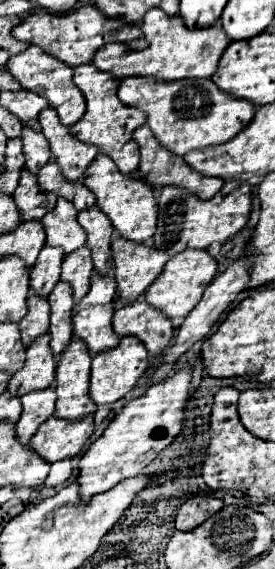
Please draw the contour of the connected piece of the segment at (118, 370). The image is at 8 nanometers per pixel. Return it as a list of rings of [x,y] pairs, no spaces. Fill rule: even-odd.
[[[125,336],[121,338],[119,346],[105,350],[93,358],[93,368],[91,368],[91,398],[97,406],[103,404],[113,404],[121,400],[143,376],[143,372],[149,366],[149,354],[143,342],[135,336]]]

